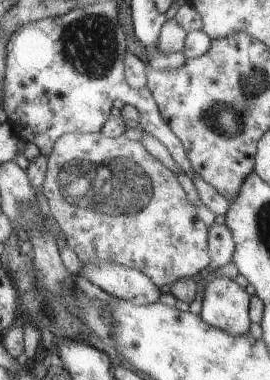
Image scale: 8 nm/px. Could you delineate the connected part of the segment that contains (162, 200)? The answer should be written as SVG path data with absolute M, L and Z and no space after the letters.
M101 131L89 134L79 134L70 132L61 135L53 145L53 150L47 157L47 174L42 189L51 214L61 229L61 233L66 245L71 247L76 253L77 258L83 263L94 263L98 260L111 261L117 264L128 266L129 268L137 269L147 275L155 284L156 287L166 287L172 285L176 280L182 278L199 278L202 274L208 272L211 267L211 257L209 254L209 228L198 218L196 214L196 206L194 206L184 192L177 175L170 169L166 168L156 157L152 156L142 142L130 140L122 134L115 138L105 136Z

